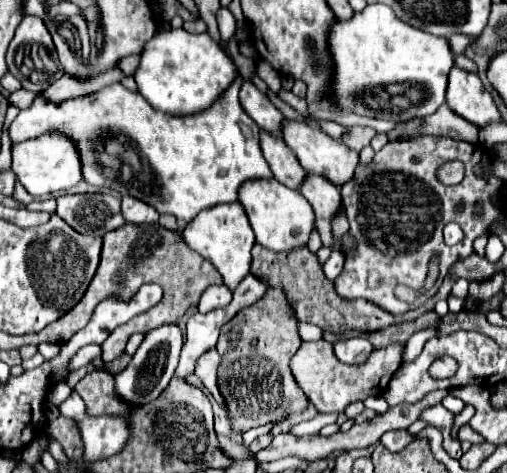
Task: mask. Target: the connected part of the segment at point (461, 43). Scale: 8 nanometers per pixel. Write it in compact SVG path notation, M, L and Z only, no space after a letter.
M455 34L455 36L451 36L449 38L449 46L453 46L455 48L455 54L461 54L461 52L465 52L465 48L473 42L475 38L473 36L465 36L465 34Z

